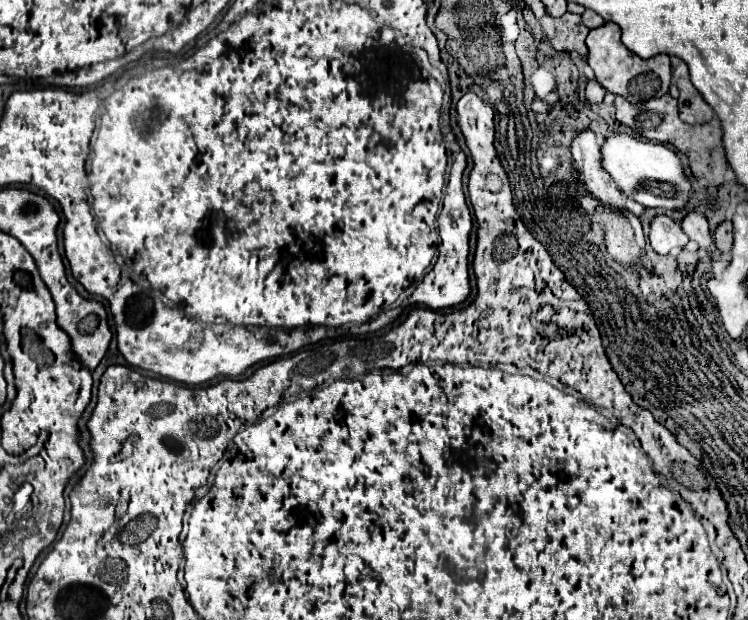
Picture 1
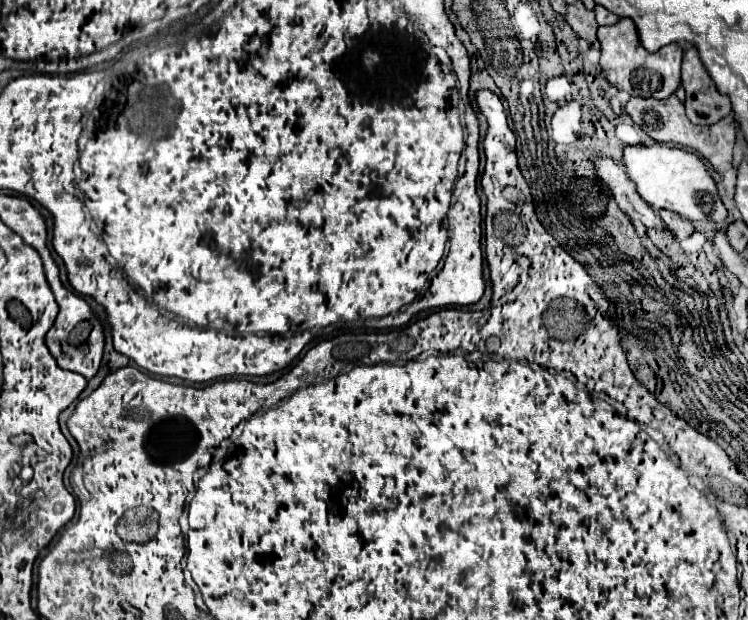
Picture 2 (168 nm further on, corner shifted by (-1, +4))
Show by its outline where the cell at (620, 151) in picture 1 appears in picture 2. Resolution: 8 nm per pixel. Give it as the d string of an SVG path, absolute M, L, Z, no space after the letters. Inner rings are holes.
M653 144L653 146L629 146L623 156L627 174L637 184L637 192L655 208L673 210L687 220L709 220L723 222L727 210L717 194L717 186L707 170L707 166L689 150Z

